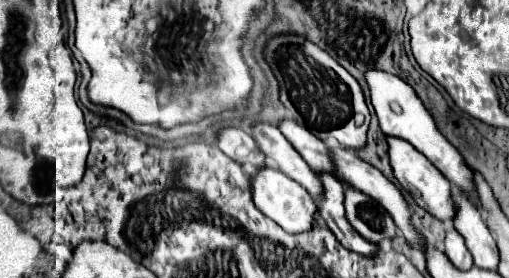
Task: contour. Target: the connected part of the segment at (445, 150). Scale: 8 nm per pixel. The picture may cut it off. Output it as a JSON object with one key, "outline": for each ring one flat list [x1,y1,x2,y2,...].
{"outline":[[368,69,364,73,364,79,370,87,370,103,378,115,380,129,390,137,400,137,400,139,406,139,408,143,412,143,420,153,424,153,432,161,432,165,436,165,444,173,444,177,452,185,456,185,466,195,474,195,472,171,468,171,468,167,466,167,462,155,456,151,456,147,452,147,448,143,448,139,444,139,444,135,440,135,440,131,434,125,432,115,422,105,416,91,408,83,404,83,400,77,388,73,388,71,380,71,380,69]]}

